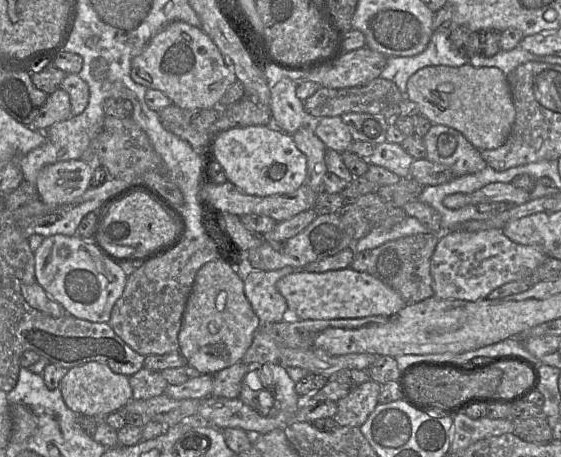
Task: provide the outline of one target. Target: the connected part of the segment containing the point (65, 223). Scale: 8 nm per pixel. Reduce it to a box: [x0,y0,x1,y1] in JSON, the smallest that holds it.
[23,200,101,238]

